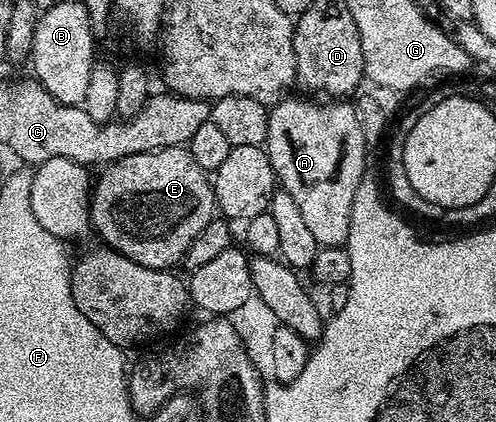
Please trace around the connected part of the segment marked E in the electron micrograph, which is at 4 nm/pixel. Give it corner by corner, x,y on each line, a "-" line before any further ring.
186,147
178,148
162,148
156,152
142,152
141,154
133,154
126,156
124,160
116,160
106,169
108,171
100,180
96,179
93,184
93,191
90,194
90,213
91,224
94,231
99,231
102,243
107,247
116,250
127,259
131,259
141,266
156,269
174,269
174,264
184,259
187,254
187,247
193,242
193,238
197,238
197,234
201,234
201,230
205,230
205,226
209,226
209,222
213,219
217,212
215,202
215,190
212,181
209,179
208,173
203,171
201,166
197,166
197,162
191,157
190,151

